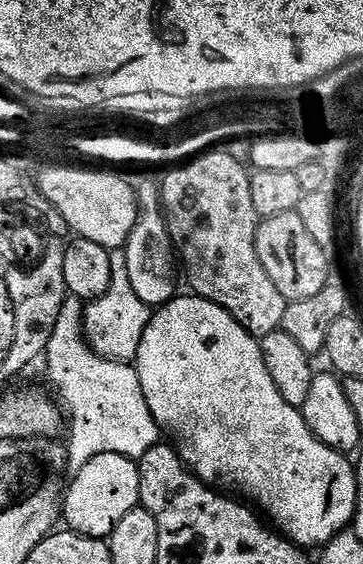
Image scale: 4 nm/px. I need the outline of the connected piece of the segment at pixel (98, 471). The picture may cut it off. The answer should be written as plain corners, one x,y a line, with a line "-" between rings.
99,453
82,466
78,475
66,483
62,491
62,523
78,535
104,539
118,525
118,520
138,506
140,469
135,458
122,453

